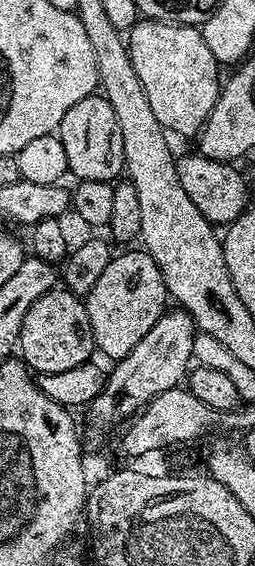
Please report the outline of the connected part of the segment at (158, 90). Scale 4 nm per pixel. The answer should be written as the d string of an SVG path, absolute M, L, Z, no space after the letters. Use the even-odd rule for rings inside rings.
M140 18L127 33L126 43L158 122L169 133L195 137L214 110L222 87L221 69L206 46L203 31L190 24Z

